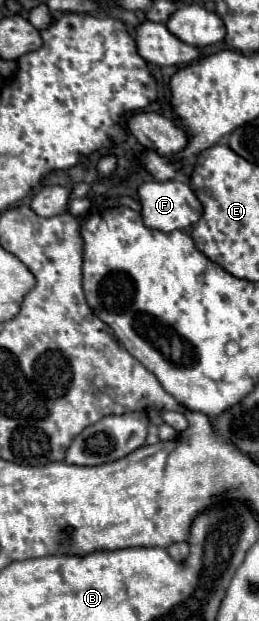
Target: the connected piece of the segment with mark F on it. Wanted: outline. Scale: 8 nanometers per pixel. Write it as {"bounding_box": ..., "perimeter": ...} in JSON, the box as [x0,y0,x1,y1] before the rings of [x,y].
{"bounding_box":[139,181,203,231],"perimeter":[[[149,181],[139,187],[139,197],[141,197],[141,205],[143,205],[143,211],[141,211],[143,221],[151,229],[189,231],[191,225],[195,225],[195,221],[199,221],[199,217],[203,215],[203,205],[195,197],[195,191],[191,189],[191,185],[187,181],[163,181],[163,183]]]}

